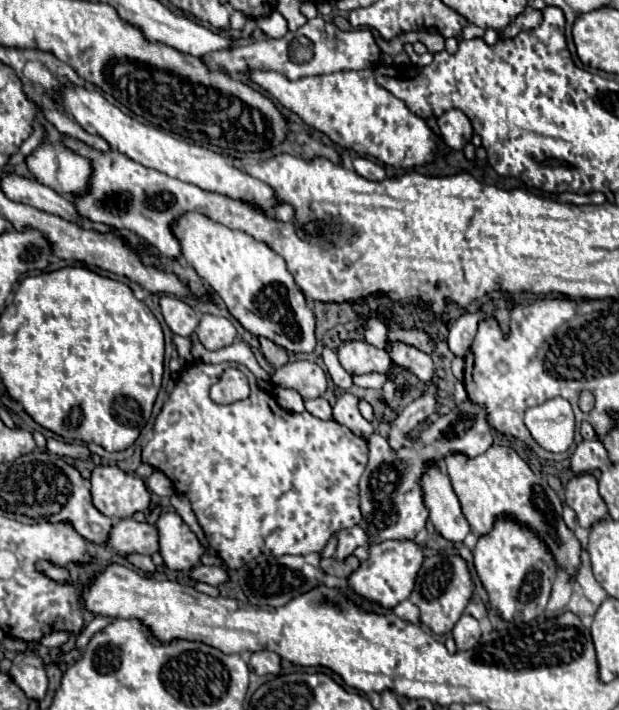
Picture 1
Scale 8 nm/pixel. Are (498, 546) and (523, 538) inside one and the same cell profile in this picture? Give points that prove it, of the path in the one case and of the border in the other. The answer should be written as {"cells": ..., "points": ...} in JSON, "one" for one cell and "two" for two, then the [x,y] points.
{"cells":"one","points":[[498,543],[500,532],[506,537]]}

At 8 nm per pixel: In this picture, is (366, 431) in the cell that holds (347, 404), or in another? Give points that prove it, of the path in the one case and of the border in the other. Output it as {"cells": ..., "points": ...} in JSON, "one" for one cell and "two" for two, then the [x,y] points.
{"cells":"one","points":[[346,420],[359,425]]}

